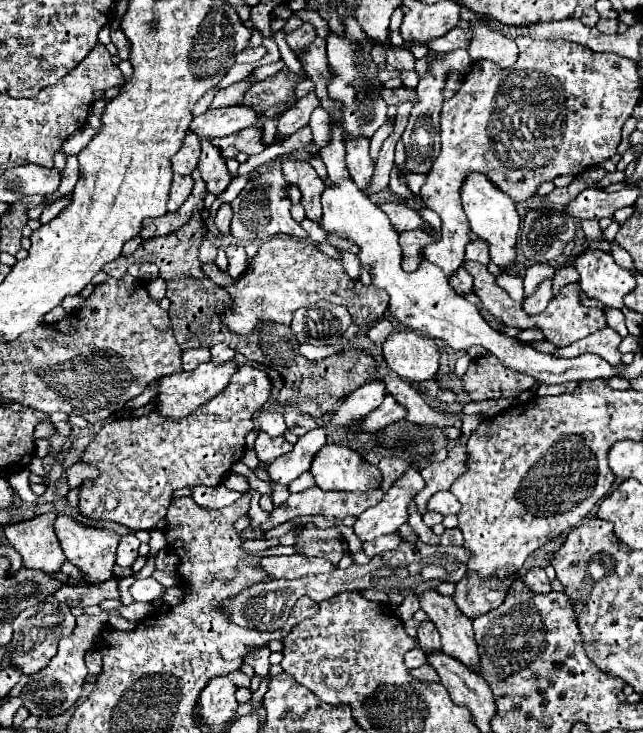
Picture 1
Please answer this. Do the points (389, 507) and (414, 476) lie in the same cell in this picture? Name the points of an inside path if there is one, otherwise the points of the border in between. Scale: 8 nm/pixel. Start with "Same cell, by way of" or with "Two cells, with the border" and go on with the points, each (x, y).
Same cell, by way of (398, 501)

